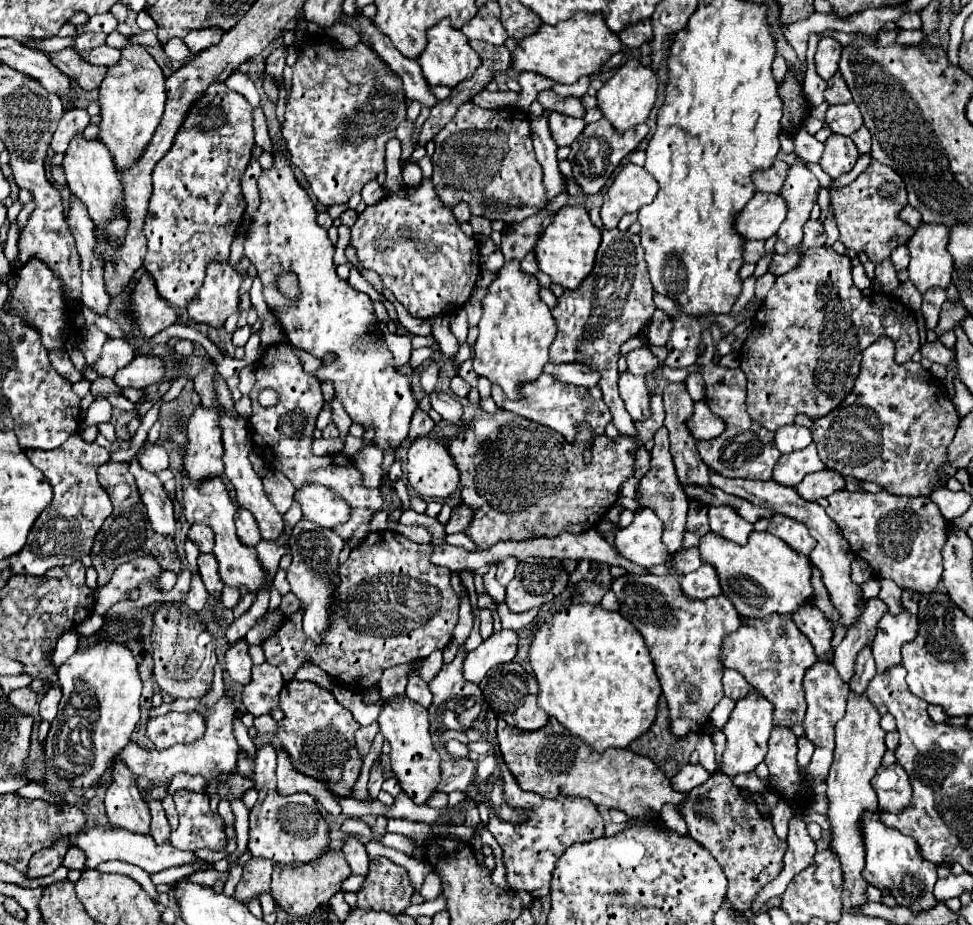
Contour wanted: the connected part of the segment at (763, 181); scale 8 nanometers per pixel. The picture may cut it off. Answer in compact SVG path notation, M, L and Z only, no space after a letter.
M776 159L770 169L754 173L752 181L754 181L756 191L778 194L787 177L788 170L789 166L784 161Z

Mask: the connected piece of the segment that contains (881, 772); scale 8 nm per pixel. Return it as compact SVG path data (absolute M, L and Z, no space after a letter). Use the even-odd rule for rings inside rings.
M898 763L890 767L878 767L874 775L874 791L878 793L880 807L890 813L900 813L902 809L906 809L912 797L908 775Z

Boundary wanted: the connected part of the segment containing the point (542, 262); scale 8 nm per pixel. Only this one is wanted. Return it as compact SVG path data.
M564 205L558 211L556 219L546 227L544 235L538 239L536 257L540 269L552 279L552 283L558 283L564 289L574 291L590 275L598 247L600 247L600 229L592 225L588 211L582 205Z

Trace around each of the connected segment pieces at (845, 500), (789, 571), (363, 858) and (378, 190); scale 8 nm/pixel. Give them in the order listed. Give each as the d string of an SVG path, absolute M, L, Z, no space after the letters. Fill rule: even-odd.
M834 493L826 513L840 527L852 553L868 561L880 579L892 579L900 589L932 593L942 575L942 545L946 519L928 497L898 497L880 493Z
M754 531L744 547L708 533L700 541L700 553L702 561L710 563L718 571L724 595L734 603L742 617L768 617L772 613L792 615L800 605L814 601L810 559L790 549L782 539L770 535L768 531Z
M346 839L342 845L342 851L346 855L346 861L352 869L352 873L356 875L366 875L368 873L368 855L366 855L366 847L358 841L358 839Z
M376 179L364 185L364 189L362 189L362 199L364 199L366 205L378 203L378 201L382 201L382 197L386 197L386 193L384 193L382 185L380 185Z

